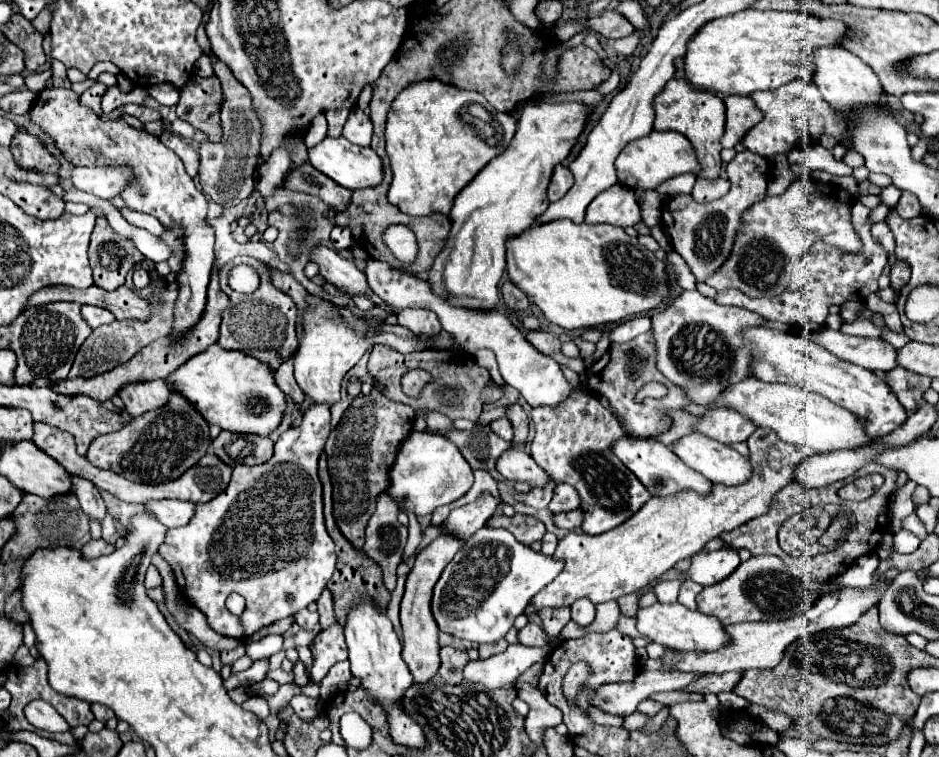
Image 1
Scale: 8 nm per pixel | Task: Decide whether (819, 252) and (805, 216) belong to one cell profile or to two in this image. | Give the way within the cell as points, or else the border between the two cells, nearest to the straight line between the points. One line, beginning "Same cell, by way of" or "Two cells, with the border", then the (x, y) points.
Two cells, with the border (799, 263), (817, 240), (827, 241), (830, 245), (836, 246), (841, 252), (847, 254), (857, 254), (859, 252)

